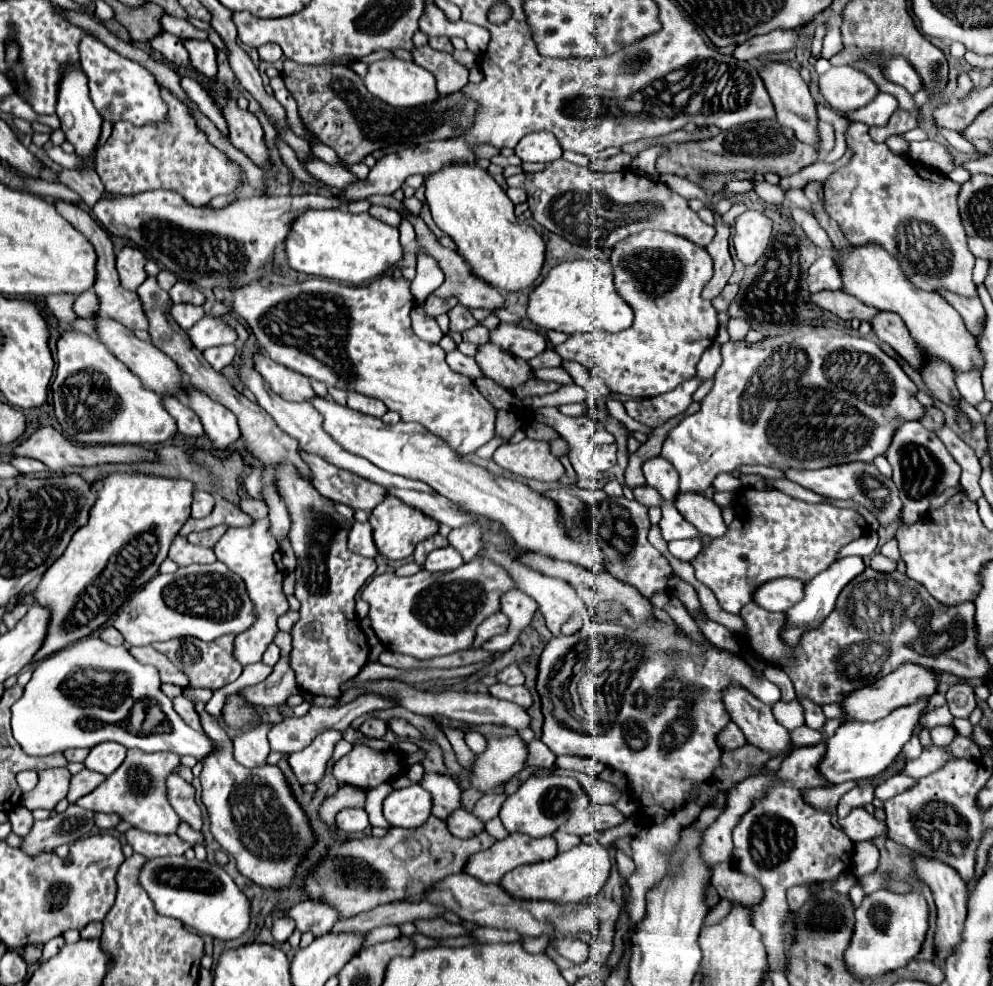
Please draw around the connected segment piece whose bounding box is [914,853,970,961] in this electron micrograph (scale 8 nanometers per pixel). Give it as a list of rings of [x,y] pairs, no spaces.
[[[914,855],[914,869],[916,875],[922,883],[926,883],[934,895],[934,903],[938,909],[938,919],[936,919],[936,955],[940,961],[944,961],[950,953],[952,947],[956,947],[960,933],[964,931],[964,919],[966,919],[966,901],[968,901],[968,885],[960,879],[960,875],[948,867],[946,863],[938,859],[928,859],[926,855]]]

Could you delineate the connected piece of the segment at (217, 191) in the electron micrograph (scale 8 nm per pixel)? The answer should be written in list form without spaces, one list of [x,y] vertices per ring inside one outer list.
[[[162,89],[164,101],[168,103],[168,123],[156,127],[136,127],[132,123],[114,123],[112,135],[98,149],[96,173],[100,175],[108,193],[114,195],[136,195],[142,191],[170,189],[196,207],[208,203],[216,195],[228,195],[242,181],[242,169],[230,161],[222,151],[208,143],[206,135],[196,127],[196,121],[172,93]]]

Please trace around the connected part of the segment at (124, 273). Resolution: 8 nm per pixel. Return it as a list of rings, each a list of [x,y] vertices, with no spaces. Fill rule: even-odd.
[[[124,247],[116,255],[116,271],[120,275],[120,283],[124,289],[136,291],[144,283],[146,279],[144,263],[146,263],[146,257],[136,247]]]

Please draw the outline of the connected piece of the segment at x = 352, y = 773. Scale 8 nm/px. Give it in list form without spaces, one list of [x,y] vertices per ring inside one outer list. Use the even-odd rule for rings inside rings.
[[[354,745],[354,749],[334,765],[332,773],[340,783],[372,789],[400,775],[402,759],[394,751],[374,751],[364,745]]]

